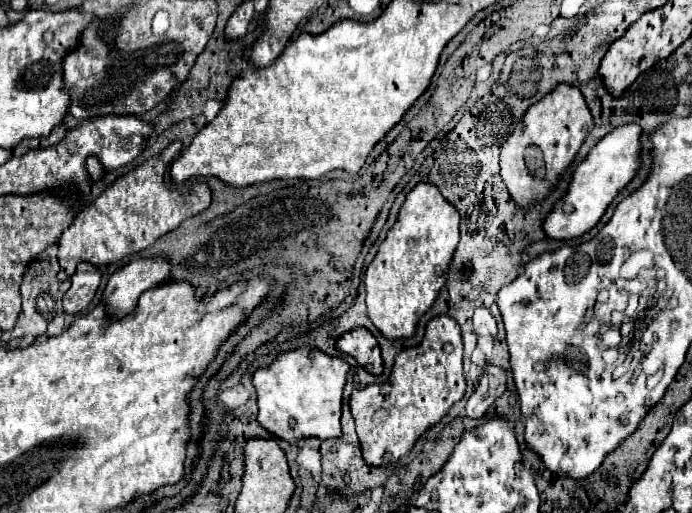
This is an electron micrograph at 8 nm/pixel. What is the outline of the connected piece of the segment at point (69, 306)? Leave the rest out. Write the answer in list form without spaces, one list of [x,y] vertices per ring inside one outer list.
[[[80,262],[70,282],[70,290],[64,294],[64,310],[68,314],[76,314],[92,302],[100,284],[100,270],[88,262]]]

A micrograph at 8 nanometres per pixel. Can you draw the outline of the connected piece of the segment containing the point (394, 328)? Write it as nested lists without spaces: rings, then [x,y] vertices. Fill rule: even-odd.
[[[418,182],[408,192],[396,224],[386,234],[364,274],[368,318],[386,338],[412,336],[420,316],[436,300],[444,286],[448,260],[460,238],[458,224],[458,210],[440,194],[436,184]]]

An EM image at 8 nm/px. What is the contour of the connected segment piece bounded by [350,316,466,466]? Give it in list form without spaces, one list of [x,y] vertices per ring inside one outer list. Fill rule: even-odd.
[[[436,316],[436,320],[428,322],[418,346],[404,348],[396,354],[388,378],[392,390],[374,390],[374,394],[370,394],[368,388],[360,388],[356,392],[358,404],[352,406],[350,402],[350,410],[366,464],[388,466],[408,454],[424,430],[436,424],[464,396],[466,382],[462,376],[462,358],[464,344],[460,326],[452,316]]]

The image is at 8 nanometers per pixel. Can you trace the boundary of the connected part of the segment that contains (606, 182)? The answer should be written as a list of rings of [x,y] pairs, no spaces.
[[[626,124],[610,134],[606,134],[590,152],[588,156],[576,166],[570,178],[570,186],[562,200],[558,200],[544,218],[544,232],[550,238],[566,240],[566,238],[576,238],[588,232],[592,226],[598,224],[602,214],[606,212],[608,204],[614,200],[614,196],[632,180],[636,174],[640,162],[638,162],[638,152],[640,152],[640,126],[636,124]]]

